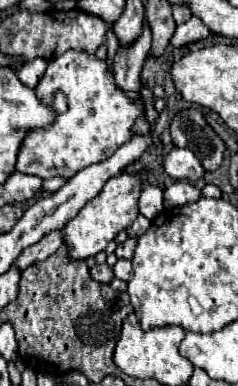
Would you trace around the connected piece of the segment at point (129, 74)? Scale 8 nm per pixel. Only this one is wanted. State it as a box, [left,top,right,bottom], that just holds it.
[113,26,151,100]

